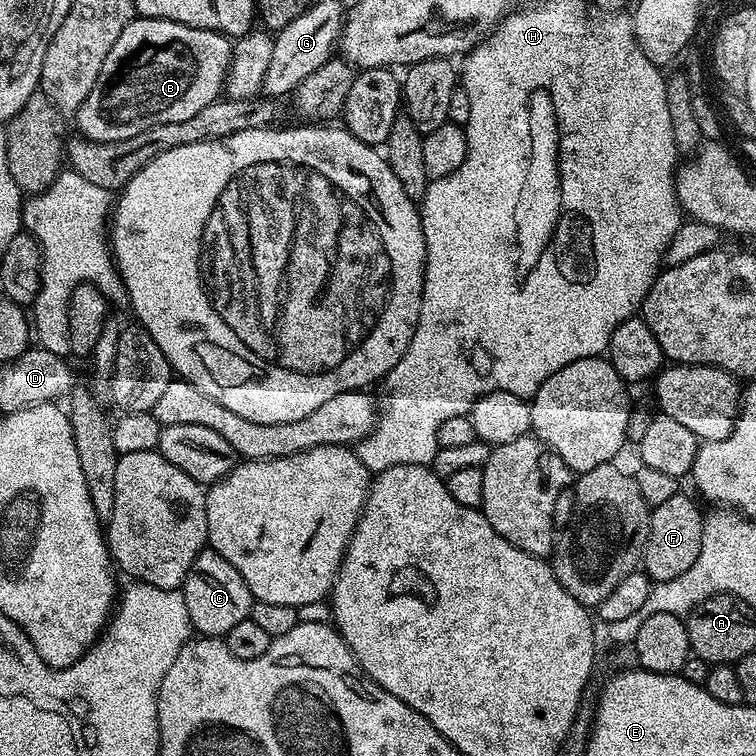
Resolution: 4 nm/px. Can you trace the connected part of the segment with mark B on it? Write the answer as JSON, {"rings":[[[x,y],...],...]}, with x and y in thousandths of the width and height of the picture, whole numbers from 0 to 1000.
{"rings":[[[197,21],[177,24],[167,34],[167,40],[161,40],[156,56],[151,56],[151,61],[146,61],[146,71],[140,71],[140,82],[135,82],[135,93],[124,108],[124,119],[119,119],[119,124],[114,124],[114,135],[108,135],[108,140],[98,149],[101,169],[106,173],[102,176],[110,184],[124,188],[156,188],[161,183],[177,183],[177,177],[188,177],[188,172],[198,172],[198,167],[209,167],[220,161],[246,161],[246,156],[257,156],[257,151],[262,151],[272,140],[278,140],[278,135],[292,131],[308,67],[308,54],[303,49],[295,48],[292,42],[262,40],[257,34],[241,34],[241,29],[225,29]]]}

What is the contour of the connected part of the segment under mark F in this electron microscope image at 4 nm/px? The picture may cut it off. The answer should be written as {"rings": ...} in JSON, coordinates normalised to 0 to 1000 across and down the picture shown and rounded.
{"rings":[[[899,648],[894,649],[892,659],[876,664],[876,669],[861,673],[857,710],[849,737],[851,755],[856,757],[861,767],[869,772],[886,770],[897,765],[897,759],[907,759],[907,754],[918,749],[923,728],[929,728],[933,687],[933,679],[926,679],[925,669]]]}

